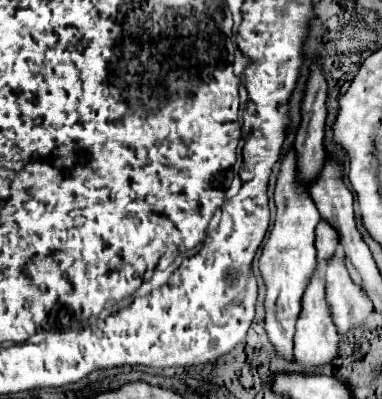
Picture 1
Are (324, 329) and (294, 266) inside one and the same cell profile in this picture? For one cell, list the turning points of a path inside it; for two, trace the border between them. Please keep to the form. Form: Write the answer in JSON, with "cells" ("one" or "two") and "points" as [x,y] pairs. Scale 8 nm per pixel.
{"cells":"two","points":[[294,361],[293,340],[296,323],[300,318],[302,310],[302,299],[315,272],[321,269]]}

